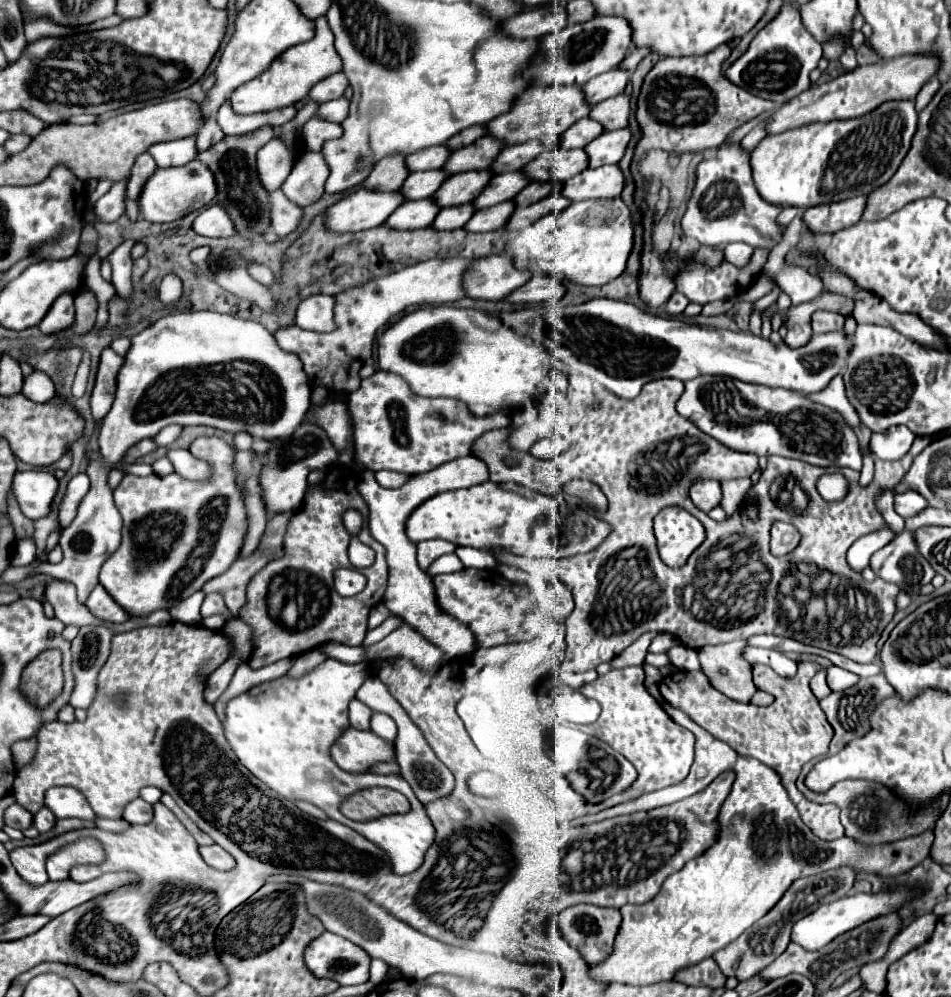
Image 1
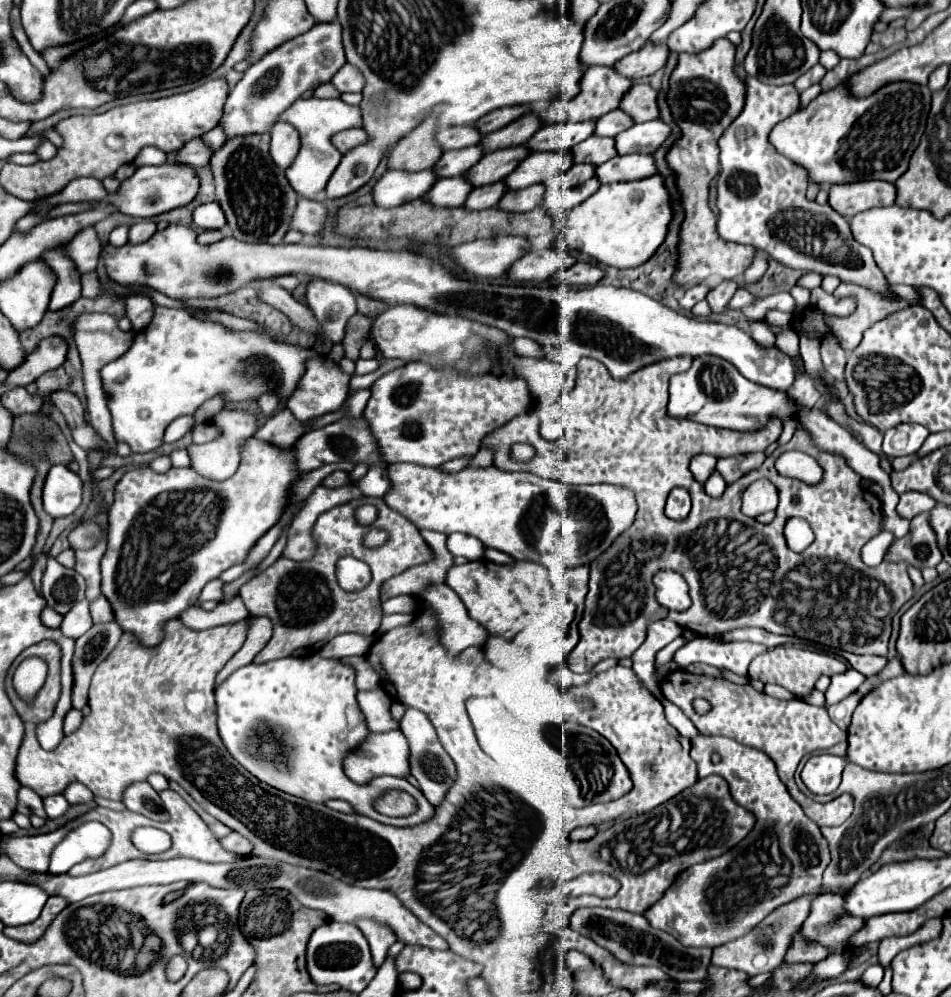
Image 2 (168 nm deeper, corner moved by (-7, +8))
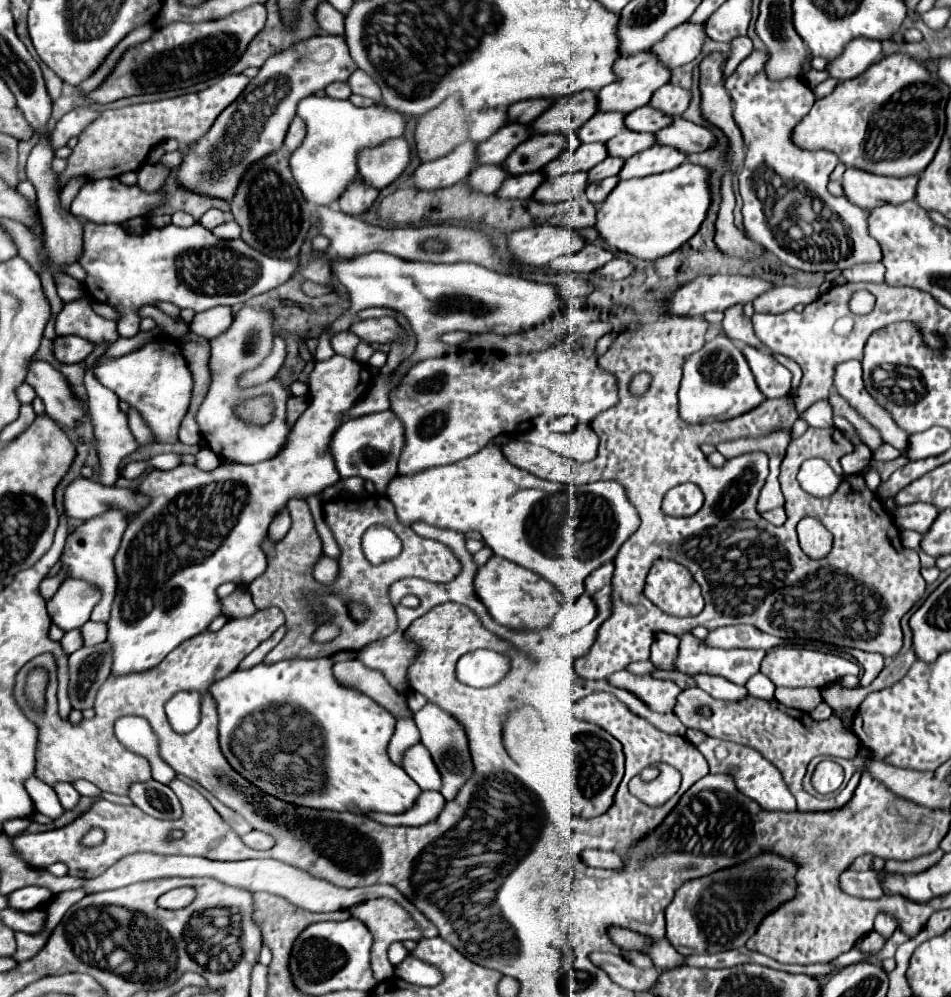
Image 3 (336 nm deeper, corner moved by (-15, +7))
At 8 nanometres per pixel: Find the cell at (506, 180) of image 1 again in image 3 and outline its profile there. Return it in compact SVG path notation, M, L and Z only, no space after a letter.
M604 143L580 145L578 149L564 151L560 157L550 161L550 165L546 165L542 169L542 173L544 173L546 179L550 179L550 177L560 177L560 175L566 175L566 173L574 173L574 171L590 171L594 165L598 165L606 157L608 157L608 153L606 153Z

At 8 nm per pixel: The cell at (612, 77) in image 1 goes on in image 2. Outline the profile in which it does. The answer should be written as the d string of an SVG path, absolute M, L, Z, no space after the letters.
M648 42L644 48L640 48L638 52L632 52L628 56L624 56L620 62L616 62L616 70L624 72L624 76L632 76L632 78L644 78L654 74L656 70L664 68L670 56L670 48L666 44L652 44Z

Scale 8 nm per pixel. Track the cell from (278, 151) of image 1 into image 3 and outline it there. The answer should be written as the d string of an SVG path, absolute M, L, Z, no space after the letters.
M294 117L290 123L290 129L286 133L286 139L284 139L284 149L288 153L294 153L300 147L300 143L304 141L304 137L306 137L306 125L300 117Z

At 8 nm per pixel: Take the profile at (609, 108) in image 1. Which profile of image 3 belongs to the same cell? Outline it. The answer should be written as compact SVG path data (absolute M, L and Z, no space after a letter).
M668 83L652 95L652 101L648 105L662 111L668 117L680 117L686 111L688 103L690 103L690 91Z

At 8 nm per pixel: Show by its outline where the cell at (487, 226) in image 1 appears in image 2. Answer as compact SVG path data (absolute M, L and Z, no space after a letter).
M534 184L534 186L522 188L520 192L512 192L510 190L500 200L498 208L510 210L510 212L528 212L528 210L534 210L542 202L544 192L546 192L546 186L544 184Z

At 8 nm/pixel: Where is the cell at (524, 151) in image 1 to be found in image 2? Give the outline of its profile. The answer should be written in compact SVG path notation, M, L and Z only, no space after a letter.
M596 120L588 122L564 122L564 124L546 124L538 130L532 140L526 142L528 148L534 152L548 152L548 150L572 150L582 140L590 138L596 130Z

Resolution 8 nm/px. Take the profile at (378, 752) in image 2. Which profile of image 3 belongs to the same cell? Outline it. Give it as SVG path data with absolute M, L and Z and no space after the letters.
M416 743L412 749L406 749L400 767L418 783L420 789L440 789L440 773L424 745Z

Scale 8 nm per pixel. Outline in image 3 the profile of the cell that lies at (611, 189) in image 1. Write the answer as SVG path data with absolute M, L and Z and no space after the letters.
M658 147L646 149L642 153L636 153L636 157L630 157L624 161L624 169L620 169L620 179L634 179L634 177L648 177L656 173L664 173L670 169L676 169L686 159L684 153L672 149L672 147Z

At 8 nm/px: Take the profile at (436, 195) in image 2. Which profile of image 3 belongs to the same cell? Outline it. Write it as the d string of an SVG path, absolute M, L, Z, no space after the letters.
M478 165L468 175L466 183L476 193L496 193L506 177L508 175L502 165Z

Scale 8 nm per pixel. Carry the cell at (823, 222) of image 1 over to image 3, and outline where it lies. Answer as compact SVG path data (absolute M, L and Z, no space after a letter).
M846 169L842 177L842 187L848 201L868 211L872 211L882 203L900 205L904 201L914 199L916 183L918 183L918 177L894 179L894 177L864 173L860 169Z

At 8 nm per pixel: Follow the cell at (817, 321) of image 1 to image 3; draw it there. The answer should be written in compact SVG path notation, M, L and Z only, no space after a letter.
M856 291L856 293L852 295L848 307L850 307L852 313L864 315L864 313L870 313L870 311L872 311L874 301L876 301L876 299L872 297L872 293L868 293L868 291Z

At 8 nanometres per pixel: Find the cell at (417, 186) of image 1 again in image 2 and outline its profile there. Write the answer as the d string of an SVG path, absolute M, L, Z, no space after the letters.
M480 144L476 146L468 146L462 150L448 150L442 154L442 158L438 160L438 164L434 166L436 174L440 178L450 178L450 176L458 176L468 172L482 156L484 156L484 148Z

